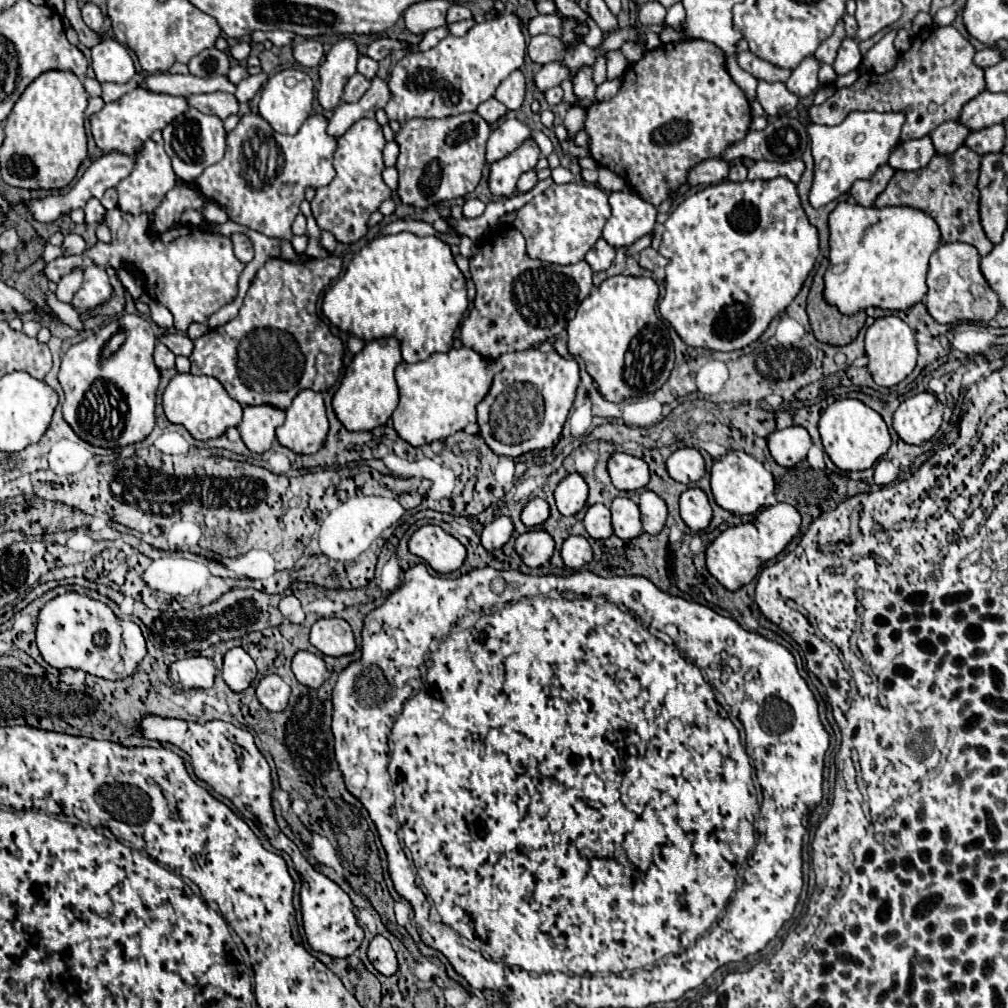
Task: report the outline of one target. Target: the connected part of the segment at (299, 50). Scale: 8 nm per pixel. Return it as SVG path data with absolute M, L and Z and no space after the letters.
M304 40L304 42L298 42L292 46L292 54L294 54L296 62L302 66L318 66L324 56L324 50L322 50L320 42Z

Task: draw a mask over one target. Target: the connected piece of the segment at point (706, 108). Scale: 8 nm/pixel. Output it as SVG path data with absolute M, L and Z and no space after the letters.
M680 40L648 50L636 64L628 64L618 94L608 102L594 102L584 126L590 136L590 156L622 176L640 198L658 206L670 190L686 182L692 166L708 158L720 158L726 146L742 140L750 120L750 102L728 74L722 50L704 40Z

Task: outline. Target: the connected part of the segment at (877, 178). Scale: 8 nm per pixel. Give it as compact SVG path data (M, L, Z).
M880 166L878 172L868 178L868 180L858 180L854 182L852 190L850 190L850 196L862 204L862 206L874 206L874 200L876 196L886 188L886 184L890 182L890 178L894 176L894 168L892 166Z

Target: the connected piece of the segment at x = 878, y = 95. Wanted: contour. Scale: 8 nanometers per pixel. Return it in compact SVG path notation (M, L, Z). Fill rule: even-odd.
M930 26L922 34L918 34L912 40L912 46L900 54L898 64L894 70L886 74L874 74L874 72L862 72L858 80L850 88L836 90L834 96L830 96L824 104L820 106L810 106L810 120L814 124L826 124L826 126L836 126L840 124L850 112L856 110L876 110L876 112L890 112L890 110L904 110L906 112L906 124L902 126L902 140L910 138L920 138L930 134L936 126L940 126L946 120L956 120L958 114L962 112L962 106L978 96L982 90L986 90L986 80L984 80L984 68L974 64L974 46L954 28L954 26ZM930 102L934 102L938 108L934 112L928 110Z

